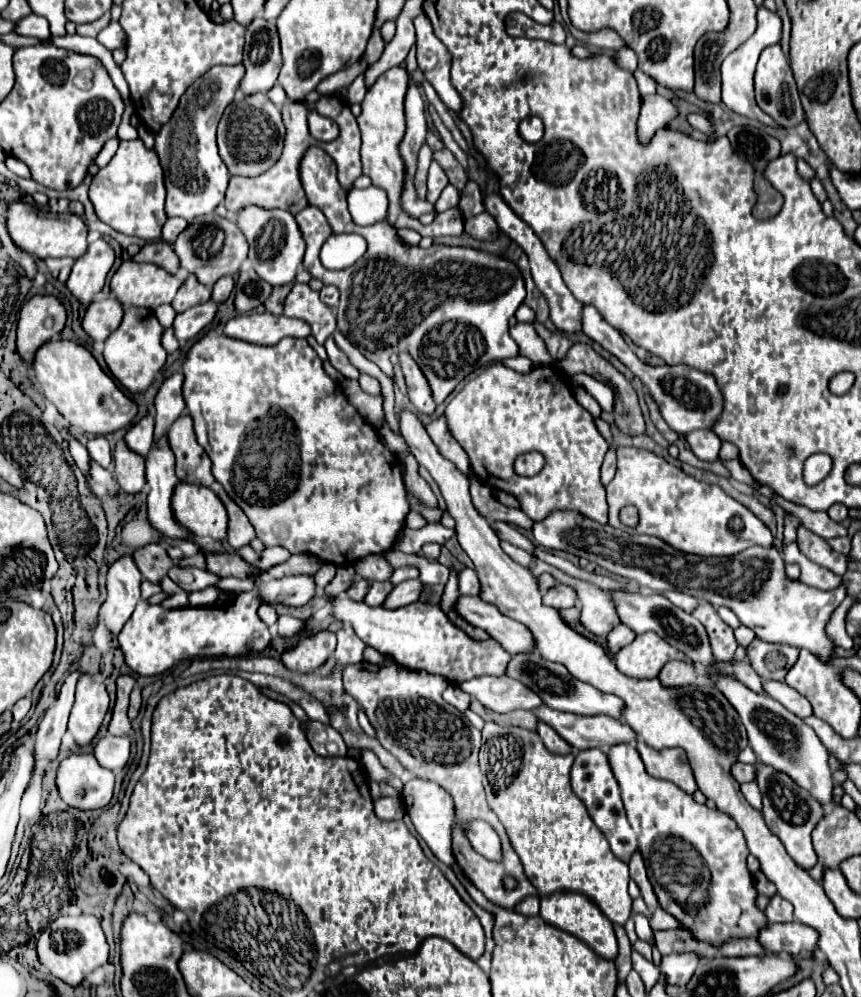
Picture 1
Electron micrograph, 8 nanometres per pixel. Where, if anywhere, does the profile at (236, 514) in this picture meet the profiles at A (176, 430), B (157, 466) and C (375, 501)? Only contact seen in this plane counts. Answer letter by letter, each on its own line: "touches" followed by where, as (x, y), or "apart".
A: apart
B: apart
C: touches (244, 513)

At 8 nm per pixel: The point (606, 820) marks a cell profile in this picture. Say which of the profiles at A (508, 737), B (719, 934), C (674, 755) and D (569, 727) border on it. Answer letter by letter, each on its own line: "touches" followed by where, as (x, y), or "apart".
A: touches (590, 815)
B: touches (622, 800)
C: apart
D: touches (590, 748)

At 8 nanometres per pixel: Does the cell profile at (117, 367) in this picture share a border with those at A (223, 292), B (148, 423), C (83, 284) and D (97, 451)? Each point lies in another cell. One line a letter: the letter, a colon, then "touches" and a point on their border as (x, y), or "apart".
A: apart
B: apart
C: apart
D: apart

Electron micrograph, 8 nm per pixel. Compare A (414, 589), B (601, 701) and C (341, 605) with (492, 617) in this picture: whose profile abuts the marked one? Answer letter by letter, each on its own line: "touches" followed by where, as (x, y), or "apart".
A: apart
B: touches (523, 653)
C: touches (500, 645)

